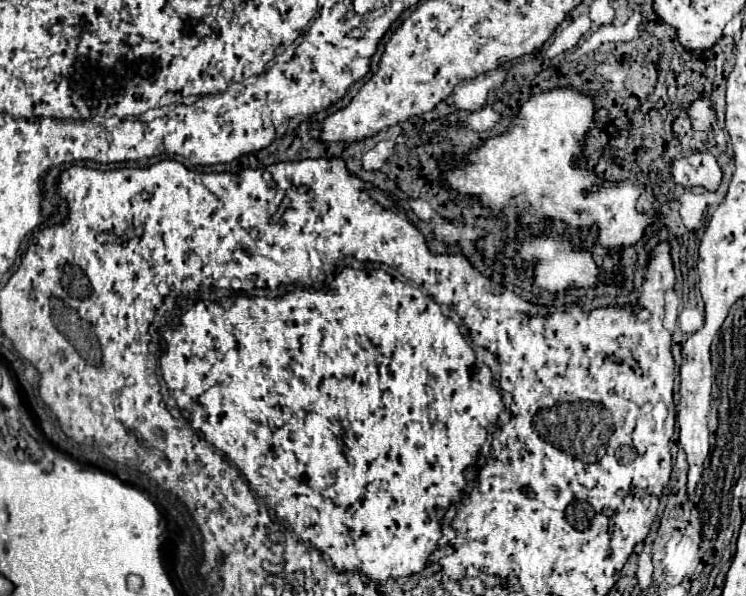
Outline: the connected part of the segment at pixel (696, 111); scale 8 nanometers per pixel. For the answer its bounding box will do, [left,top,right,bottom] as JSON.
[688,95,716,131]

